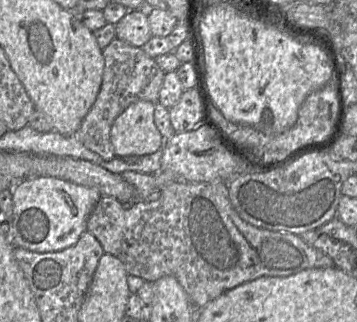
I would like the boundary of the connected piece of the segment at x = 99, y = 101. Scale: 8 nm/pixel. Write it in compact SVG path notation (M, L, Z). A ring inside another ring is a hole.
M114 38L102 53L105 62L100 91L76 132L76 137L104 161L111 161L116 157L110 139L115 119L132 103L143 100L157 104L165 73L141 47L132 46L118 38Z

